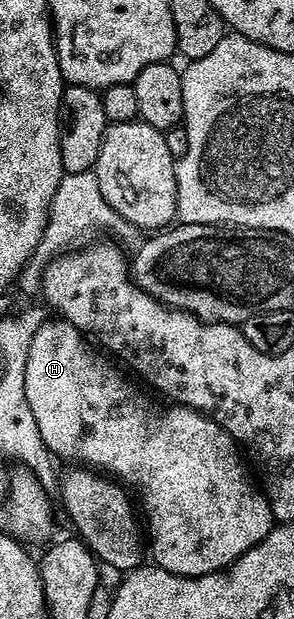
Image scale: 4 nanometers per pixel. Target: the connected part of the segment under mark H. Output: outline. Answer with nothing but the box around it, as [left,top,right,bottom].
[23,319,275,577]

